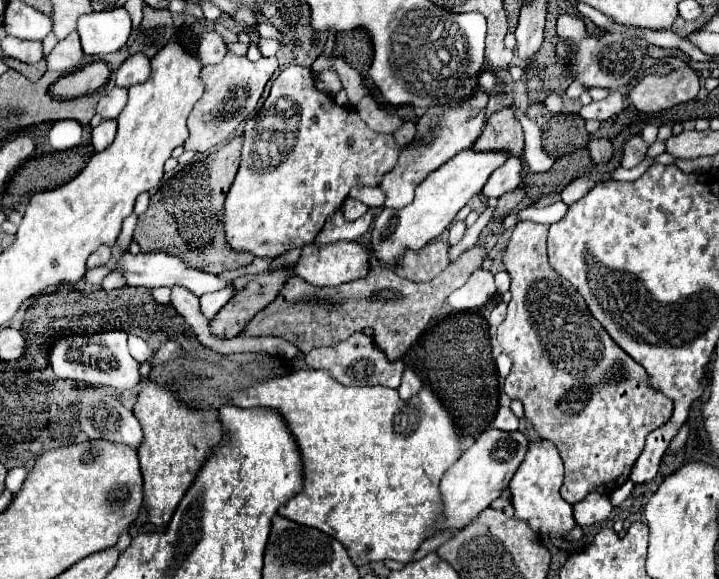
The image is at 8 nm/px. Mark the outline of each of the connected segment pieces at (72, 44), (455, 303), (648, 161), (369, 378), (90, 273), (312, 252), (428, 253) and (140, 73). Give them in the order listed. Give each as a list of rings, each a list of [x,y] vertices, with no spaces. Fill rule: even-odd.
[[[72,31],[66,39],[58,41],[58,45],[52,49],[52,53],[46,57],[46,67],[50,71],[60,71],[60,73],[70,73],[80,67],[84,53],[80,47],[78,33]]]
[[[476,269],[470,279],[456,289],[450,297],[448,303],[452,309],[456,311],[464,311],[464,309],[480,309],[484,307],[488,301],[492,301],[492,297],[496,295],[494,289],[494,275],[488,269]]]
[[[646,157],[638,167],[634,167],[634,169],[622,169],[622,167],[618,167],[616,171],[612,171],[612,177],[610,179],[618,179],[618,181],[634,181],[634,179],[638,179],[650,165],[654,163],[654,159],[652,157]]]
[[[354,333],[344,343],[338,343],[332,347],[316,347],[304,355],[304,363],[310,369],[330,371],[332,377],[340,381],[342,385],[384,385],[384,387],[398,389],[400,377],[404,371],[402,361],[388,361],[384,351],[380,351],[380,347],[374,343],[374,339],[364,333]]]
[[[100,267],[100,269],[88,269],[84,275],[84,281],[90,285],[100,285],[100,281],[104,279],[104,275],[108,275],[112,269],[108,267]]]
[[[338,241],[338,243],[322,245],[322,247],[304,245],[302,257],[298,259],[294,273],[312,285],[332,287],[332,285],[342,285],[348,281],[364,279],[370,269],[370,259],[372,259],[372,251],[356,241]]]
[[[444,239],[430,241],[428,245],[424,245],[424,249],[418,249],[418,251],[404,249],[404,257],[396,265],[396,275],[410,279],[414,283],[432,281],[448,267],[450,263],[448,251],[450,251],[450,245]]]
[[[132,55],[120,65],[116,73],[116,85],[128,89],[136,83],[144,83],[148,75],[150,75],[150,59],[146,55]]]

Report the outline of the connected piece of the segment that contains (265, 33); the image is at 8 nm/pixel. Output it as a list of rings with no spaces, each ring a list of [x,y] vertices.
[[[258,23],[257,30],[259,35],[265,39],[274,39],[278,42],[282,42],[285,39],[285,36],[269,23]]]

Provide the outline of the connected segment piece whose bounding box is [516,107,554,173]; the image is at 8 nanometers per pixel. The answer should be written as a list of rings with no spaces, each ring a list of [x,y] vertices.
[[[516,107],[518,119],[524,127],[524,135],[526,135],[526,143],[524,143],[524,163],[532,173],[538,171],[548,171],[554,165],[554,159],[550,155],[544,153],[542,149],[542,141],[540,141],[540,129],[534,121],[530,121],[518,107]]]

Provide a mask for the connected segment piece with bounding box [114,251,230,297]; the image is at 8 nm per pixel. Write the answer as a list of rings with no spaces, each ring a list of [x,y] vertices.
[[[130,251],[122,253],[122,257],[118,259],[116,271],[122,273],[126,285],[132,285],[132,287],[148,287],[148,289],[156,289],[156,287],[172,287],[172,285],[184,285],[188,291],[192,291],[194,295],[204,295],[204,293],[210,293],[210,291],[218,291],[222,287],[226,287],[230,281],[220,281],[216,275],[212,273],[204,273],[204,271],[198,271],[198,269],[190,269],[188,265],[184,265],[178,257],[170,257],[166,253],[138,253],[138,255],[132,255]]]

